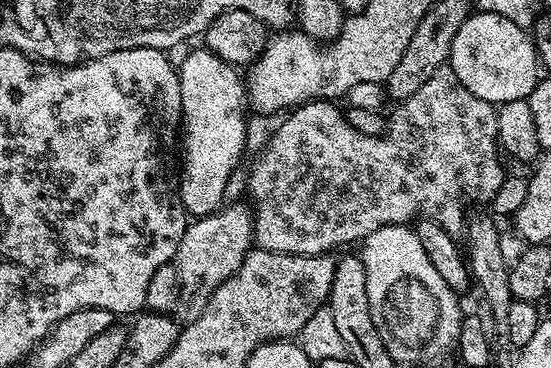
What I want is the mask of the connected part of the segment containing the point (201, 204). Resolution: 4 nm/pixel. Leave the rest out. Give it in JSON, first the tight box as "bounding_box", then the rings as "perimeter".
{"bounding_box":[179,48,247,219],"perimeter":[[[198,48],[179,62],[181,76],[181,128],[179,146],[183,157],[179,162],[181,179],[181,199],[186,215],[194,219],[204,218],[222,205],[221,197],[233,178],[233,169],[241,162],[241,153],[245,150],[245,110],[247,111],[247,86],[237,75],[234,63],[224,62],[209,50]]]}

